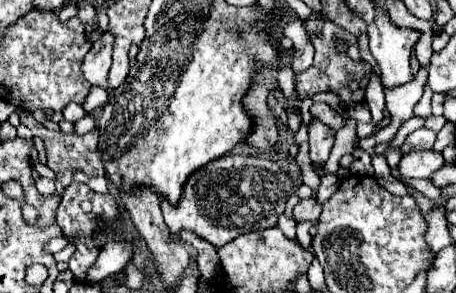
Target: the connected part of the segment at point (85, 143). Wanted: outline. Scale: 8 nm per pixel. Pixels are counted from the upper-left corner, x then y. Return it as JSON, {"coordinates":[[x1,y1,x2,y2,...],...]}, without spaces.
{"coordinates":[[16,109,16,113,20,115,20,121,28,127,34,129,34,133,46,143,46,153,48,153,48,167,56,173,56,177,60,179,64,175,64,187,72,183,72,175,74,171,82,171,88,177,96,177,96,175,104,175,104,163,100,159,100,151,98,151,98,131,90,131,86,135,76,135,76,133,62,133,62,131,52,131,44,125,40,125,28,111,24,109]]}

